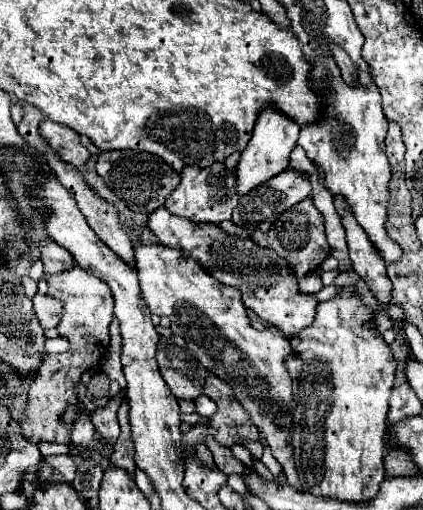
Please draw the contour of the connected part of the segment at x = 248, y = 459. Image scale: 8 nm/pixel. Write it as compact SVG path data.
M234 445L232 446L231 452L238 460L241 460L246 467L250 467L251 469L253 468L253 460L249 450L246 447L242 445Z

